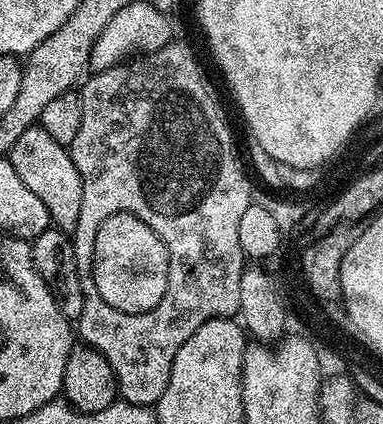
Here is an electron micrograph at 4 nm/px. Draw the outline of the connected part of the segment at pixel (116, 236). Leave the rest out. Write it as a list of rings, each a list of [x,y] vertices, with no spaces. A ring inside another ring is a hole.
[[[119,215],[113,218],[105,230],[99,230],[97,237],[99,244],[99,256],[104,260],[104,272],[99,276],[99,296],[113,310],[122,309],[124,306],[139,306],[135,304],[151,304],[155,300],[155,255],[158,252],[164,253],[166,246],[160,237],[154,234],[147,236],[131,236],[131,226],[133,218],[131,216]]]

